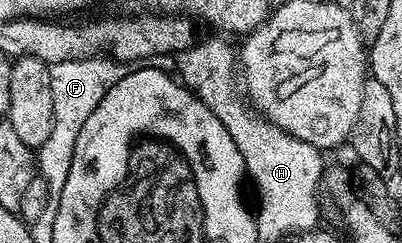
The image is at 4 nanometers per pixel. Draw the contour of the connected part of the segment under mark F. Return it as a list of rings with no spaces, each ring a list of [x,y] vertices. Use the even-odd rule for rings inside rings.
[[[105,55],[50,65],[52,134],[48,134],[48,142],[36,150],[36,172],[45,180],[51,198],[58,197],[64,190],[64,182],[68,182],[68,170],[72,170],[72,154],[76,150],[76,138],[80,138],[80,126],[84,126],[88,114],[100,106],[100,98],[104,98],[104,94],[108,94],[108,90],[112,90],[123,75],[123,65]]]

